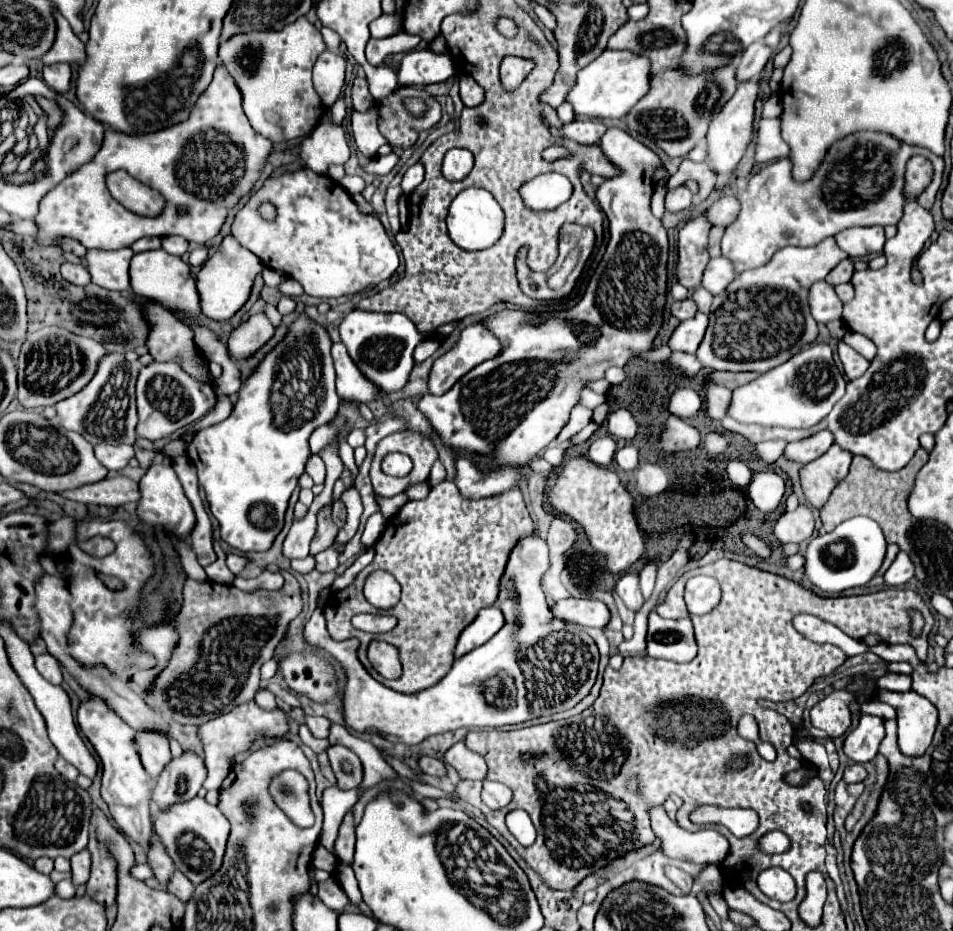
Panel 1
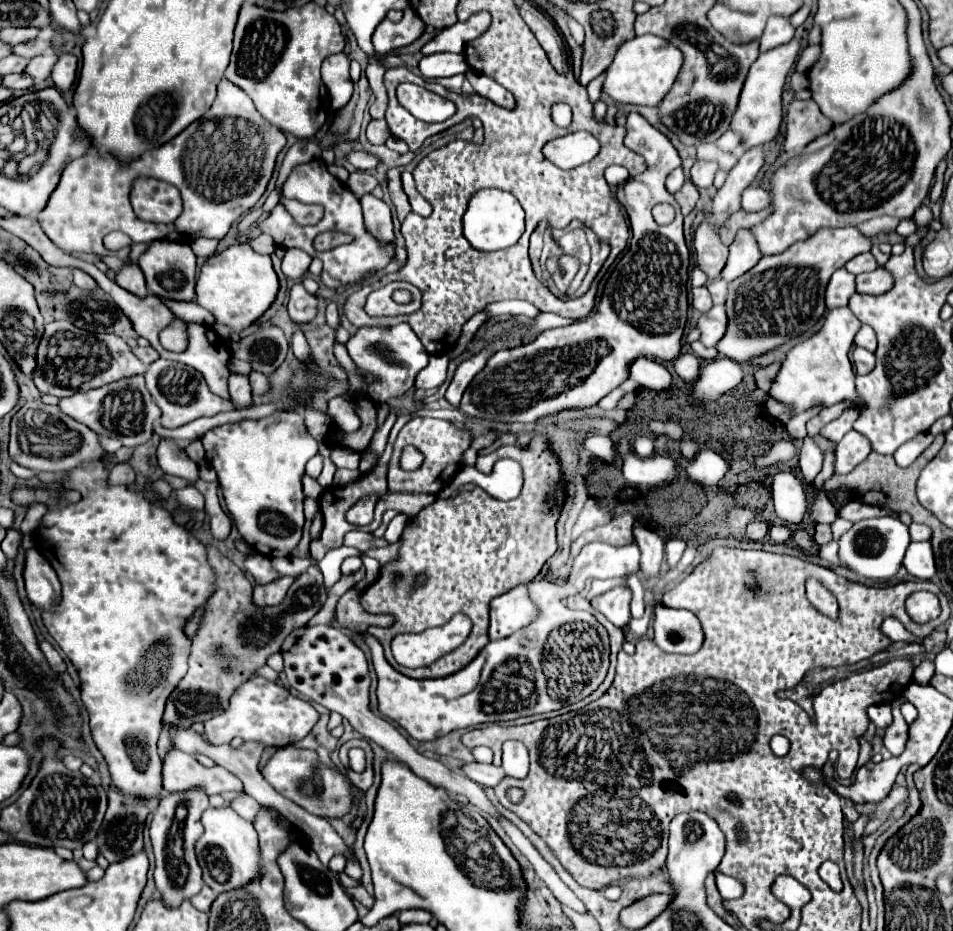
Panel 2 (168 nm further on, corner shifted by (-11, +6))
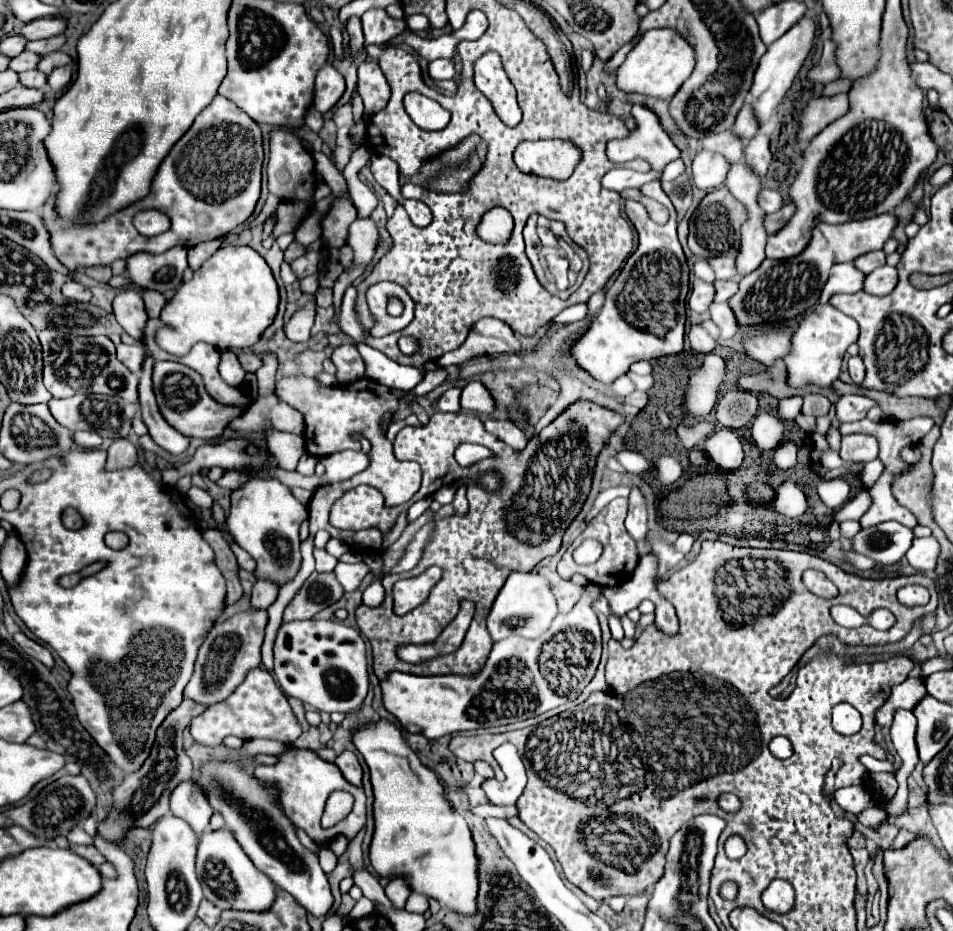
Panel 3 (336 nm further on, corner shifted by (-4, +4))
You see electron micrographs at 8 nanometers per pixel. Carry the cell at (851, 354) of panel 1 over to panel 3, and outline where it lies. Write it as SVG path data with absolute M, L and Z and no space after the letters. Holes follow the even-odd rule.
M855 355L855 357L849 359L849 375L851 375L853 383L857 383L857 385L863 381L863 377L865 377L865 365L863 365L863 359L859 355Z

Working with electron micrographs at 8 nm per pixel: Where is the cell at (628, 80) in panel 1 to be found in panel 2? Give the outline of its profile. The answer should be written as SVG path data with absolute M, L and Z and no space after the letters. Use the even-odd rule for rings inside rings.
M640 35L632 41L626 41L622 49L616 53L612 65L606 71L604 91L618 103L630 103L630 105L658 105L666 93L672 89L680 67L682 67L684 55L678 47L674 47L670 41L664 41L656 35Z

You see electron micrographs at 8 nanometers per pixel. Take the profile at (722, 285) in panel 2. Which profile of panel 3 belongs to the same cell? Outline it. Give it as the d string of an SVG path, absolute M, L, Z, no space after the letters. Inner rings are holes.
M727 279L727 281L715 281L713 283L715 287L715 301L727 301L733 291L737 291L737 279Z

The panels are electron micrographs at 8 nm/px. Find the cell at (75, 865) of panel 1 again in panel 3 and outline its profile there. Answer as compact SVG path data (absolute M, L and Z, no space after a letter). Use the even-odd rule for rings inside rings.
M81 825L73 827L71 833L67 835L67 839L69 839L69 843L75 843L75 845L91 845L93 843L93 839L83 831Z

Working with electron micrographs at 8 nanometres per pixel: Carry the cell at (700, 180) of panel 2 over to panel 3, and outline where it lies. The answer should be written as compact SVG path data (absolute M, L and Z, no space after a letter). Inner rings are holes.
M701 151L693 159L691 171L693 171L693 185L697 189L715 189L723 183L729 171L729 163L717 153Z

